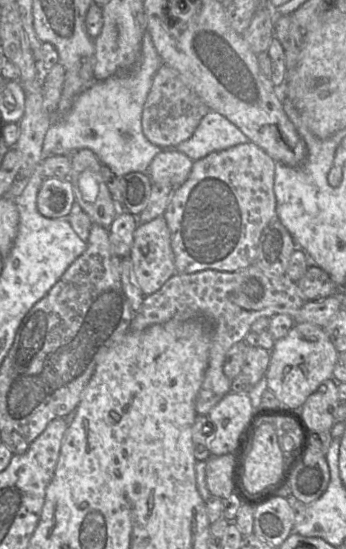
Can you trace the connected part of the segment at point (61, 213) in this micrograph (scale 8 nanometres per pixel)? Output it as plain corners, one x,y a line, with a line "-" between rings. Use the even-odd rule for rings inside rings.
46,178
37,195
40,214
50,219
64,219
69,215
75,195
71,182

